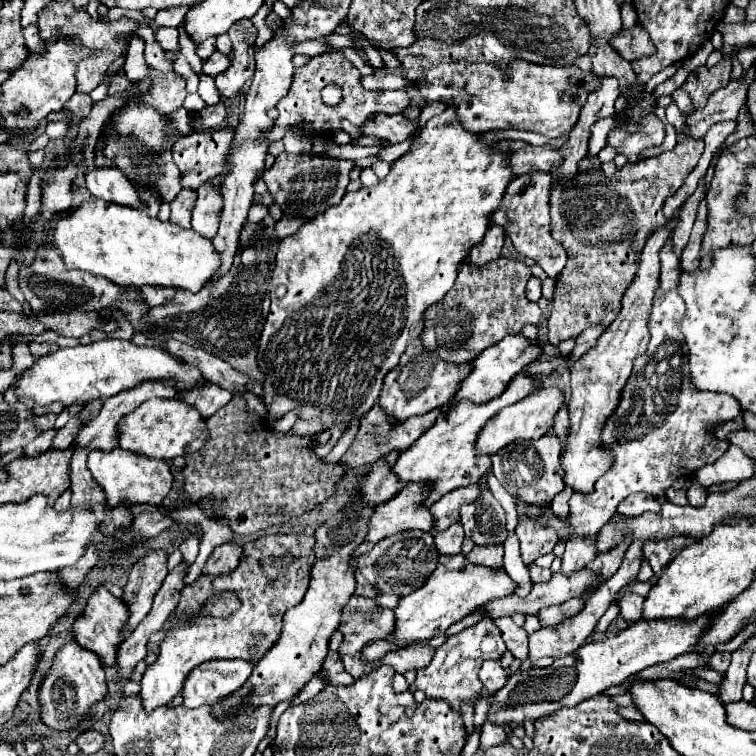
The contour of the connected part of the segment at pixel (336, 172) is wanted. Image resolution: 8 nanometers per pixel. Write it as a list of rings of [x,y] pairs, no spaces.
[[[283,152],[275,158],[273,166],[263,172],[263,180],[275,204],[281,206],[283,216],[311,220],[317,214],[341,202],[343,194],[347,192],[347,184],[351,180],[349,174],[353,166],[355,166],[353,160],[335,160],[335,158],[313,156],[313,154]]]

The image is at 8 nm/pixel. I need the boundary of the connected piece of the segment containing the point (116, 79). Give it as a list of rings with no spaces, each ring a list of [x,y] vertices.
[[[123,70],[111,78],[111,86],[109,86],[109,96],[115,96],[115,94],[121,94],[123,90],[129,90],[131,88],[131,82],[125,78]]]

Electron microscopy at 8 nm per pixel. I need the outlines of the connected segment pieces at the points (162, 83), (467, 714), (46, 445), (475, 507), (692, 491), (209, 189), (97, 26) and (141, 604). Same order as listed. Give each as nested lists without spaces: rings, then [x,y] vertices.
[[[153,72],[153,86],[141,96],[161,114],[171,114],[183,106],[185,100],[185,78],[177,74],[159,74]]]
[[[463,704],[460,714],[466,727],[468,738],[474,731],[474,706]]]
[[[45,430],[43,434],[39,434],[31,444],[25,446],[25,454],[27,456],[37,456],[37,454],[49,450],[51,448],[51,440],[53,440],[53,434],[55,434],[55,430]]]
[[[489,486],[483,490],[483,498],[479,502],[463,504],[459,508],[461,524],[465,528],[465,536],[469,536],[475,544],[499,544],[505,542],[505,510],[493,498]]]
[[[691,482],[691,486],[687,489],[686,495],[688,503],[691,504],[691,506],[695,506],[695,508],[703,506],[703,502],[705,502],[705,488],[703,488],[703,486]]]
[[[205,182],[197,190],[197,202],[193,206],[193,230],[197,234],[203,234],[203,238],[213,238],[219,226],[219,208],[221,208],[221,196],[219,186],[213,186]]]
[[[51,2],[47,4],[41,12],[39,12],[39,34],[41,40],[47,38],[55,38],[55,36],[77,36],[85,46],[89,46],[93,50],[93,54],[89,56],[89,60],[81,62],[77,68],[77,92],[91,92],[103,78],[103,74],[107,72],[109,64],[123,54],[125,46],[127,46],[127,36],[131,36],[133,28],[139,22],[131,20],[131,18],[121,18],[121,20],[113,20],[113,22],[99,22],[93,16],[89,16],[89,12],[83,10],[75,10],[75,6],[71,6],[69,2]]]
[[[147,550],[129,570],[127,584],[123,586],[123,602],[129,608],[129,618],[119,632],[119,638],[125,640],[135,626],[149,614],[151,602],[155,592],[159,590],[163,578],[167,576],[167,552],[161,550]]]

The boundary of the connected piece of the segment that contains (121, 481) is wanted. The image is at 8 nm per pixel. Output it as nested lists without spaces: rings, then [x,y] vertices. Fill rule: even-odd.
[[[113,448],[109,452],[105,450],[93,450],[89,454],[89,470],[95,482],[103,488],[107,502],[119,502],[119,498],[131,498],[135,504],[161,504],[167,492],[171,490],[171,470],[163,460],[157,458],[143,458],[141,454],[131,454],[123,448]]]

